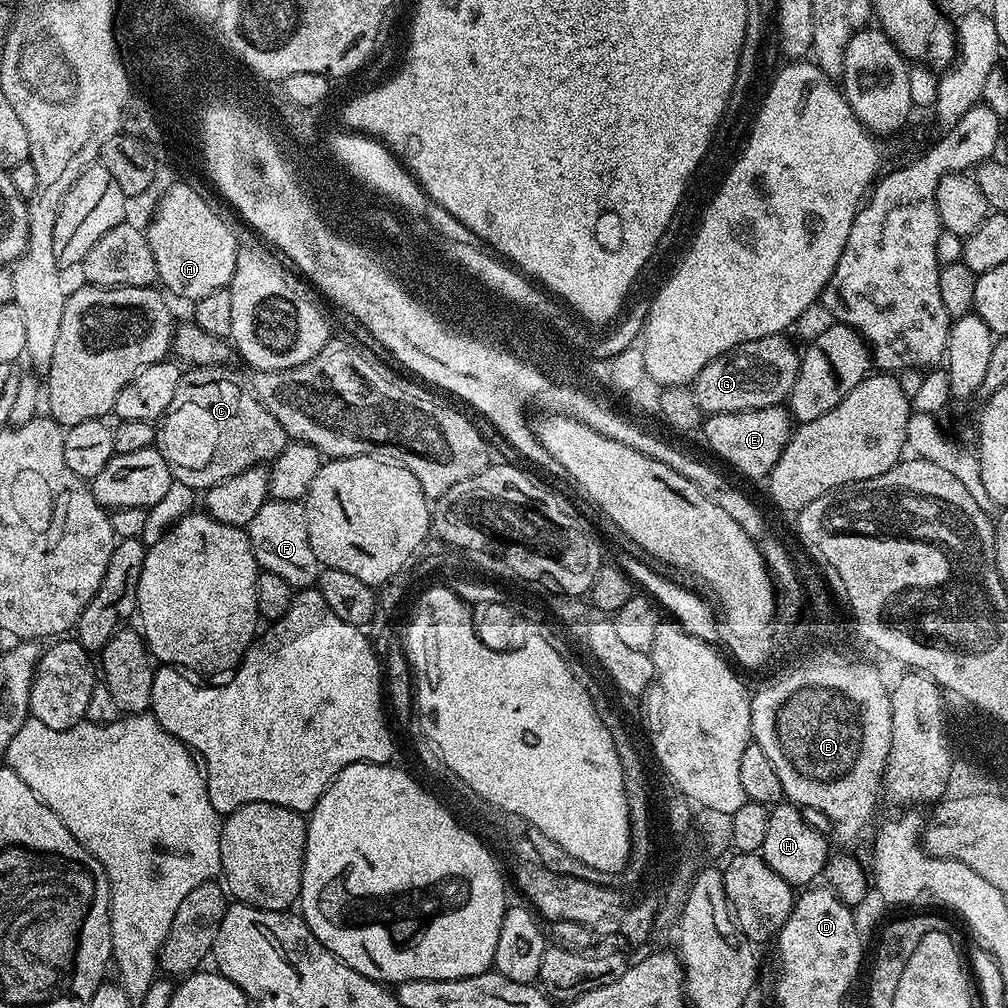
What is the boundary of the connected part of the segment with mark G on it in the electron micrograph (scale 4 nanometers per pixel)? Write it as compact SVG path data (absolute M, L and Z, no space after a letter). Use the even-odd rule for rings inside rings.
M787 335L767 336L740 344L724 356L714 358L697 374L690 387L698 398L701 413L741 412L783 405L800 369L801 353L796 352Z

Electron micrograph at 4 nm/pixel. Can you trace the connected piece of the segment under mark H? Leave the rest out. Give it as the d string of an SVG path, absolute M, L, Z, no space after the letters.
M781 802L770 811L770 826L766 829L766 842L762 842L759 855L785 882L793 886L808 886L821 879L822 873L827 869L830 859L828 852L829 837L811 828L804 821L805 813L791 802Z

